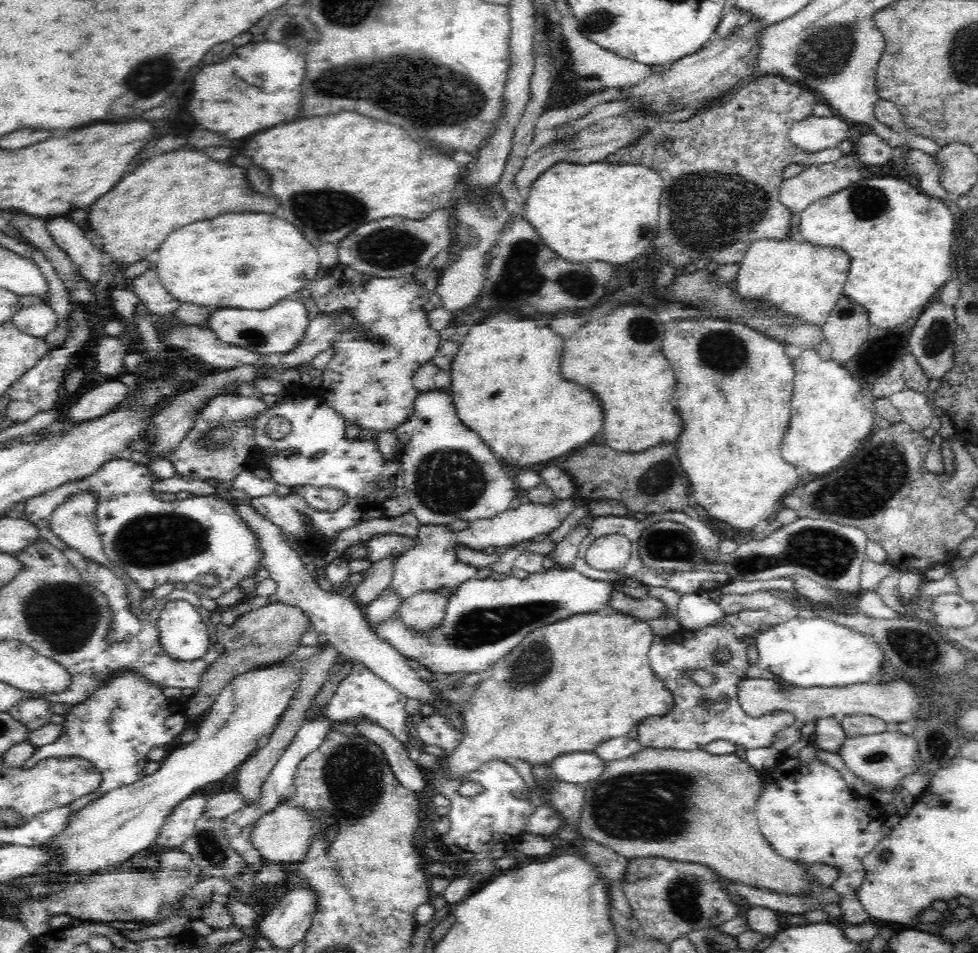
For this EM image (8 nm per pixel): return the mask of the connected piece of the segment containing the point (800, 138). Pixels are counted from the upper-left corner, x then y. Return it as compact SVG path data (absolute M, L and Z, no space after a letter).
M837 113L828 117L810 115L806 120L796 122L789 134L790 141L798 149L816 153L838 148L844 140L851 139L851 126Z

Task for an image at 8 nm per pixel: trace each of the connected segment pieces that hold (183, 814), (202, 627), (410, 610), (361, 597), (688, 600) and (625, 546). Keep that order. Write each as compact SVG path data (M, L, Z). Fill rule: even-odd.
M202 790L188 796L186 800L182 800L166 819L157 838L157 843L172 849L184 844L184 840L192 836L195 831L196 821L204 813L207 800L208 798L204 796Z
M176 600L168 602L162 610L160 623L160 644L172 658L180 660L196 660L206 656L209 642L213 636L209 636L207 624L203 622L199 608L190 605L187 601Z
M424 591L402 602L398 612L408 630L414 633L429 633L444 621L448 602L448 596L436 591Z
M395 556L373 562L364 572L362 580L352 590L352 600L358 602L358 606L370 605L383 590L390 587L392 580L392 564Z
M708 591L683 594L678 604L677 619L684 629L699 630L706 627L715 627L721 619L728 616L721 606L712 602Z
M621 534L597 538L587 550L585 559L595 569L618 570L630 558L630 539Z

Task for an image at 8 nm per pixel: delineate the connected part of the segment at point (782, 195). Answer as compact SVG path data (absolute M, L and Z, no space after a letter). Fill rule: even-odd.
M853 153L834 163L804 167L800 174L785 180L779 191L779 201L794 214L808 208L826 196L831 196L851 184L850 170L856 169Z

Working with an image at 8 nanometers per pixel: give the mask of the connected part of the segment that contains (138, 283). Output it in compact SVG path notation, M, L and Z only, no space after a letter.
M147 270L133 278L131 288L138 295L138 298L152 314L172 313L180 306L180 301L176 300L162 286L157 272Z

